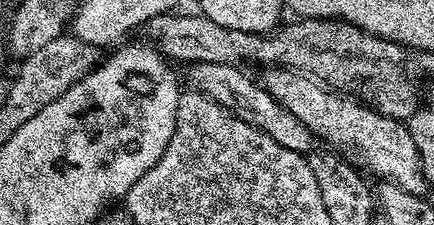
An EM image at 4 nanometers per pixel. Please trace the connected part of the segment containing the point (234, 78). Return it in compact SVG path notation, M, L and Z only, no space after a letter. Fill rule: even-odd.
M200 62L189 65L185 71L186 80L190 83L187 85L193 91L212 97L217 104L227 108L236 118L240 118L240 122L248 122L248 126L256 126L264 130L264 134L276 138L280 146L303 154L309 153L315 147L313 144L316 144L316 137L310 133L308 126L304 126L304 122L300 122L300 118L296 118L292 110L284 110L284 106L280 106L280 102L276 102L276 98L272 98L272 94L268 94L268 90L263 88L255 77L253 80L248 73L242 72L246 70L239 65Z

